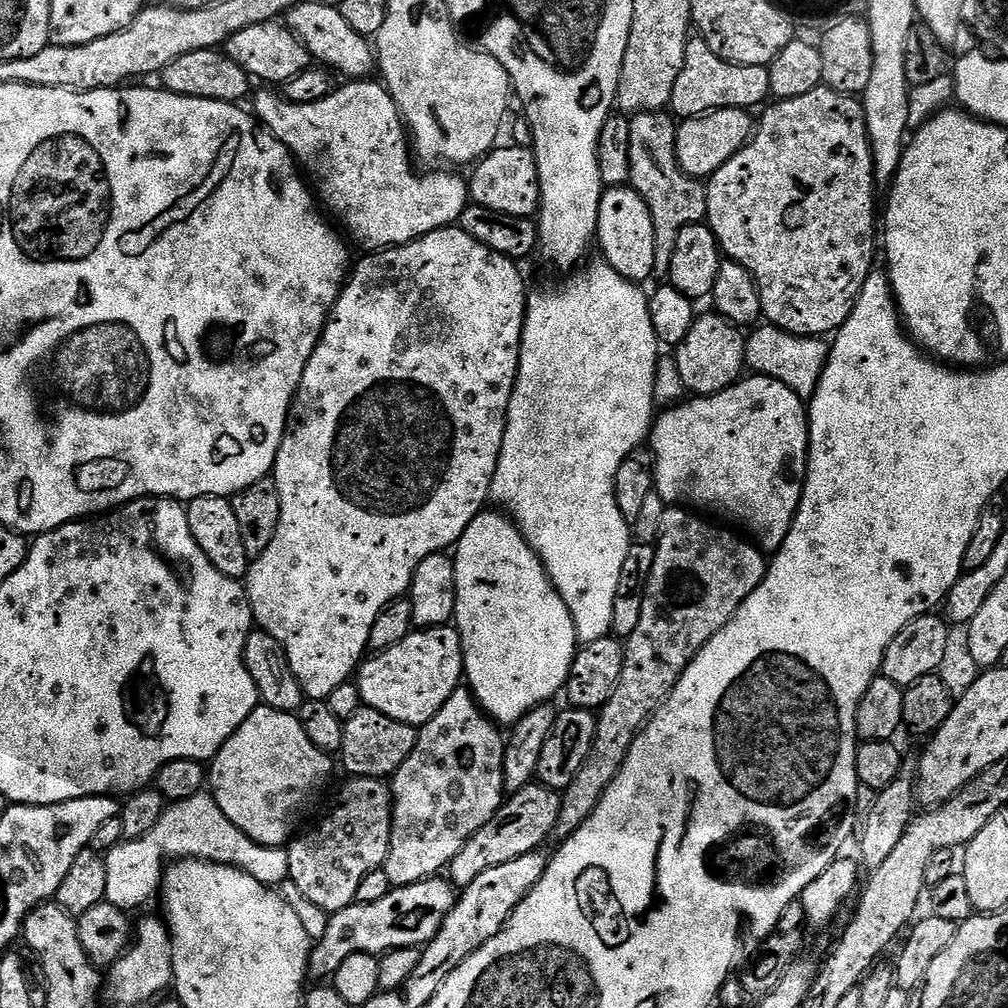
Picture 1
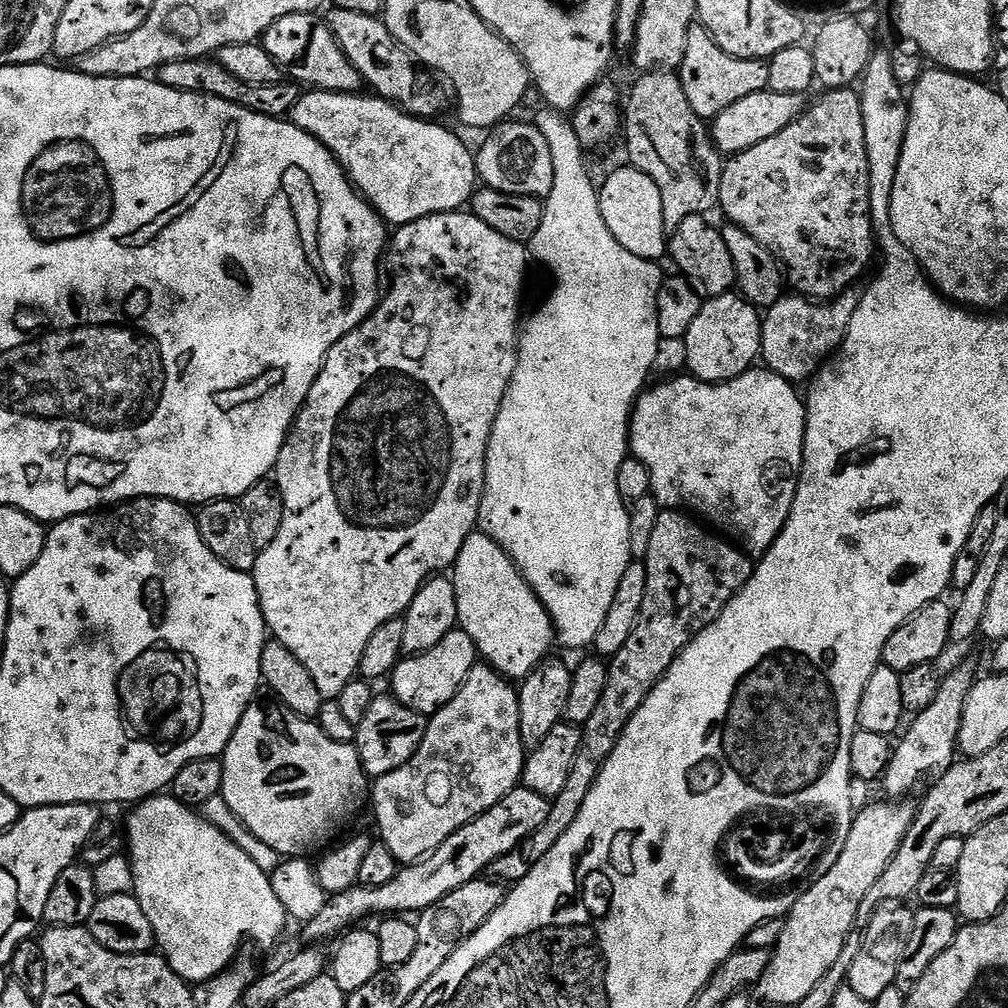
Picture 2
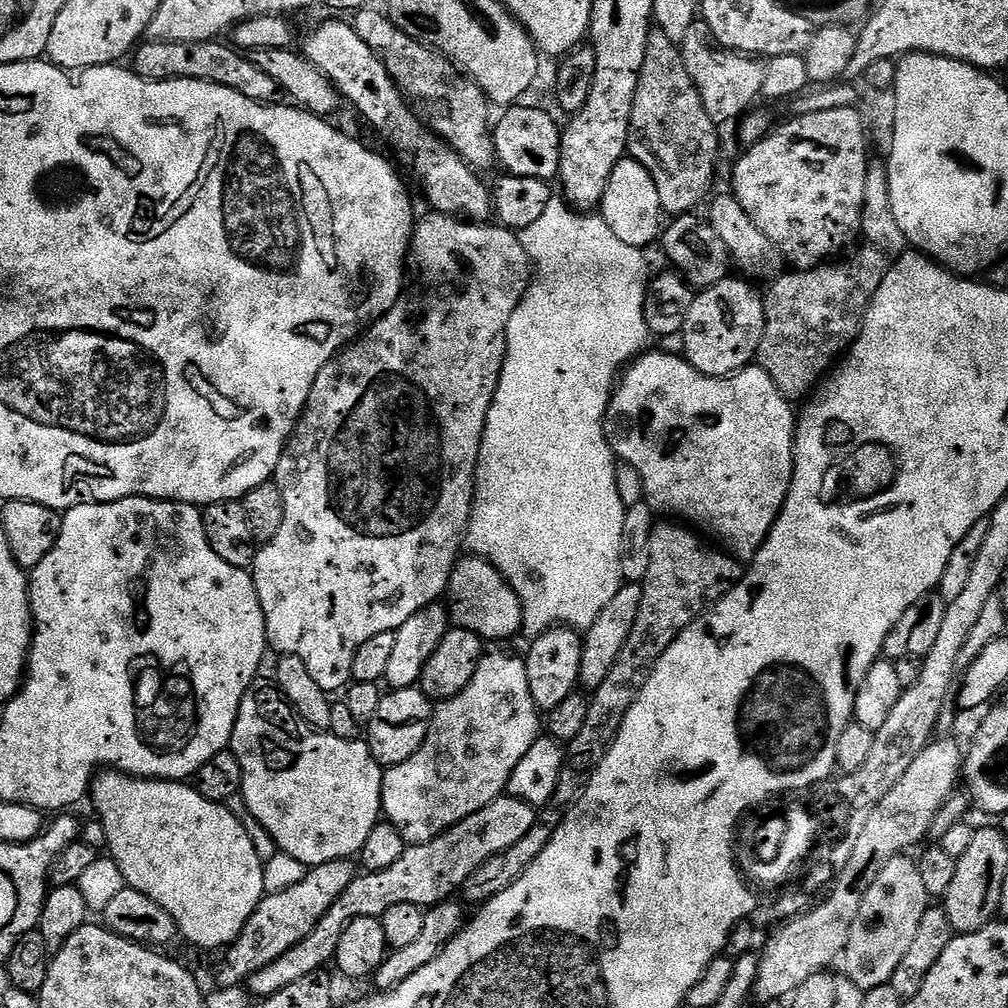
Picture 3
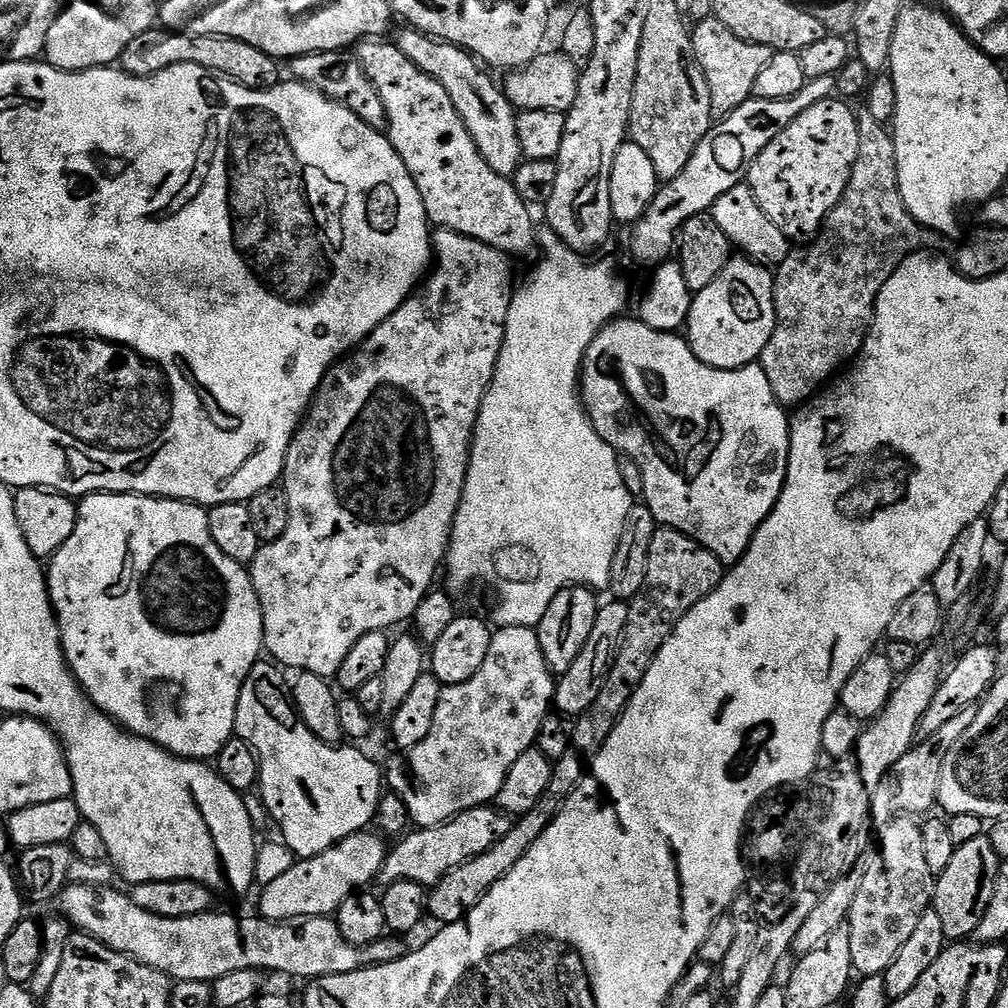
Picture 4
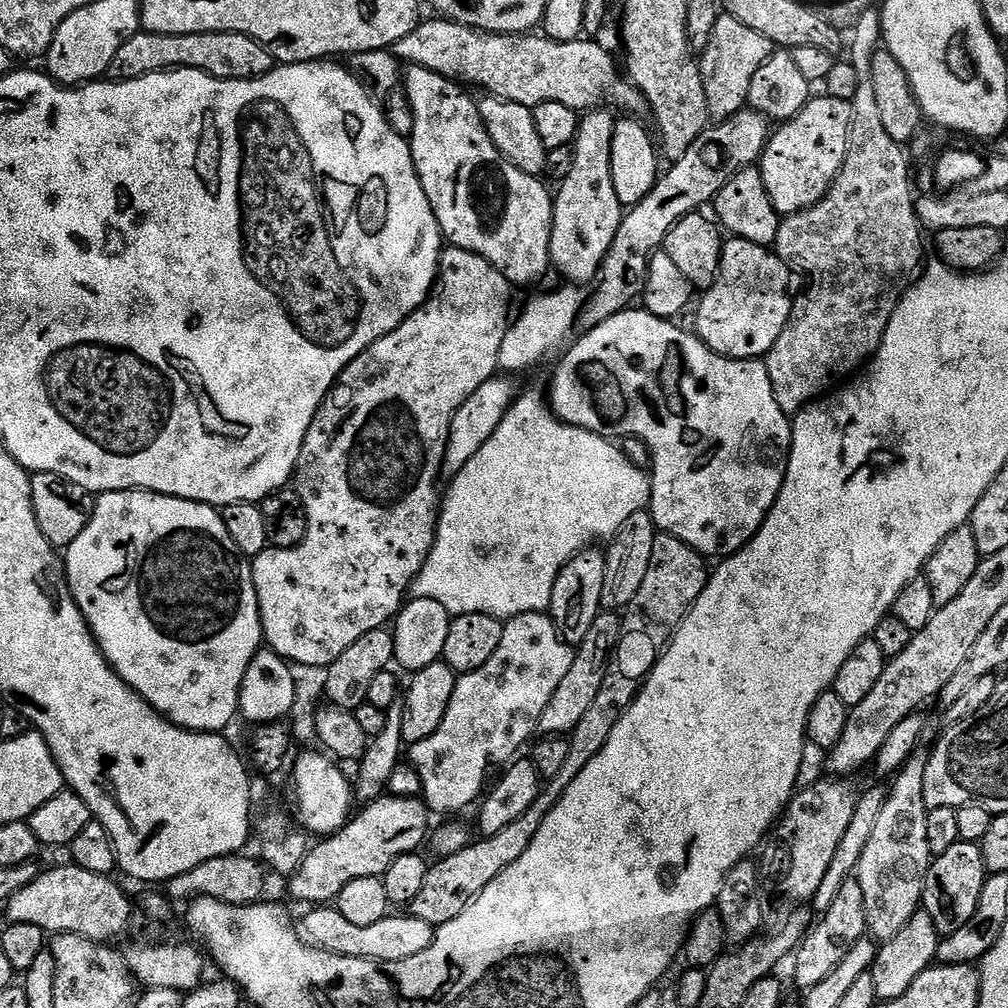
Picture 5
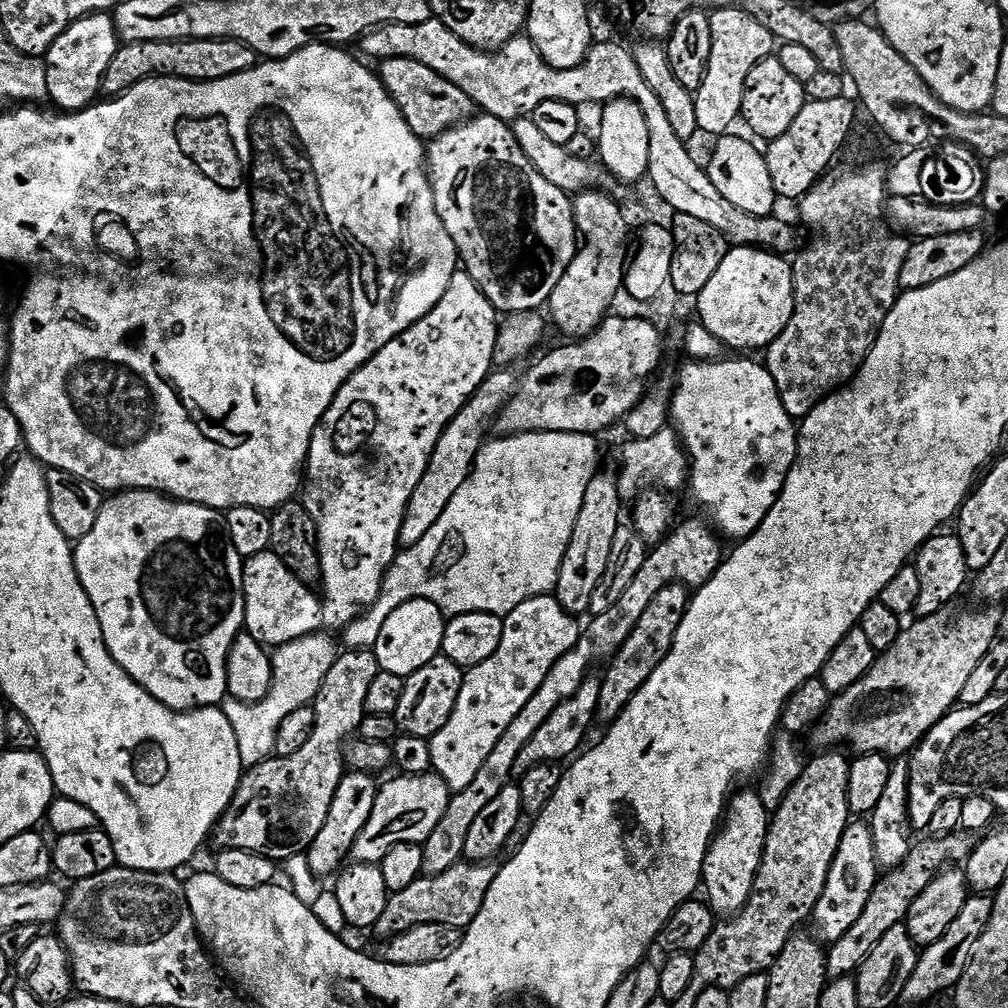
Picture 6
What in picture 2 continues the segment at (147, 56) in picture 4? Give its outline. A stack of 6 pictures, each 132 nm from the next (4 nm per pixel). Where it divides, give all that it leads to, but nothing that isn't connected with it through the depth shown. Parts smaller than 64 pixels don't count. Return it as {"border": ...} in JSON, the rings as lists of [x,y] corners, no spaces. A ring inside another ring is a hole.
{"border":[[[212,58],[166,62],[158,70],[158,79],[162,86],[170,86],[170,90],[182,90],[190,94],[222,98],[226,102],[234,102],[238,106],[249,108],[251,112],[257,112],[275,120],[285,119],[291,113],[292,107],[300,101],[302,95],[301,85],[295,82],[281,82],[267,84],[266,86],[254,86],[246,82],[238,82],[238,78],[234,78],[229,72],[225,72],[219,63]]]}

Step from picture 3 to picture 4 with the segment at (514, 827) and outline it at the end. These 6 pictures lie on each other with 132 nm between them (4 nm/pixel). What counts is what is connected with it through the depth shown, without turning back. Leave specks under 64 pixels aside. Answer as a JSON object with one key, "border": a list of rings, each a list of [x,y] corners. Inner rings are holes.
{"border":[[[492,806],[468,808],[452,819],[445,820],[443,824],[417,827],[415,829],[417,832],[409,831],[403,837],[405,840],[393,852],[391,849],[385,855],[382,869],[383,883],[390,885],[399,880],[410,880],[425,886],[439,885],[440,881],[455,868],[492,849],[512,831],[513,827],[513,821]]]}

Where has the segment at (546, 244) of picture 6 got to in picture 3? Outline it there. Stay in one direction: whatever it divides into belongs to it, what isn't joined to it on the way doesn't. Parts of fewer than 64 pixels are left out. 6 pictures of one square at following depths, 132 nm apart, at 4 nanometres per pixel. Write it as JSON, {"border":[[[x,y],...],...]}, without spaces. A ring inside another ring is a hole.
{"border":[[[332,19],[336,20],[328,20],[325,24],[318,25],[305,38],[302,54],[318,70],[322,70],[322,74],[326,74],[326,78],[330,78],[332,85],[340,91],[341,97],[347,103],[349,100],[364,115],[365,122],[404,159],[405,166],[412,168],[413,174],[420,179],[420,188],[424,191],[425,198],[433,204],[431,207],[435,211],[445,214],[463,214],[476,222],[487,221],[494,212],[489,185],[487,183],[483,184],[480,181],[483,179],[464,163],[464,159],[449,144],[444,143],[428,127],[427,123],[413,111],[404,93],[400,91],[398,85],[390,78],[384,63],[374,54],[374,50],[370,50],[370,46],[366,46],[366,42],[362,42],[358,30],[354,30],[347,19]]]}

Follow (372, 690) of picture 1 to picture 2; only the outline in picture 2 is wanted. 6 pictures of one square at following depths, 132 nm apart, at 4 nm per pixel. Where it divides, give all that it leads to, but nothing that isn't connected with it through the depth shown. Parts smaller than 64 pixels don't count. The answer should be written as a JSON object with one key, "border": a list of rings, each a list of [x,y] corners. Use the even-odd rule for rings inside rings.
{"border":[[[456,627],[438,646],[426,650],[417,656],[405,655],[400,663],[396,665],[390,677],[391,695],[396,697],[396,701],[418,714],[431,718],[435,712],[442,710],[454,694],[466,682],[466,674],[478,662],[478,653],[470,634],[466,634],[461,627]]]}

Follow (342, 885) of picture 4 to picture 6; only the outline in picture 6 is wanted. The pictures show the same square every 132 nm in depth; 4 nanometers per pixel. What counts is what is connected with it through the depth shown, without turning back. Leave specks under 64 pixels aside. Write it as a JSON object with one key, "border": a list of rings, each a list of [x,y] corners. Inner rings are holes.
{"border":[[[396,774],[393,780],[379,785],[374,810],[370,810],[370,818],[362,826],[362,834],[354,842],[350,853],[353,861],[361,864],[379,865],[384,853],[395,844],[423,845],[426,838],[438,826],[442,814],[446,814],[446,806],[450,799],[450,789],[443,778],[435,774],[422,776],[406,776]]]}

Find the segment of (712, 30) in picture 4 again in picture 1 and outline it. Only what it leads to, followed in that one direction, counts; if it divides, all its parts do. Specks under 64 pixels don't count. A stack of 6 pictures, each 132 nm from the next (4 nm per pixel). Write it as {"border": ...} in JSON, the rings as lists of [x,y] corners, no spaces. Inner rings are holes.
{"border":[[[692,38],[686,46],[686,62],[682,66],[682,74],[678,74],[678,82],[674,82],[670,108],[677,117],[691,118],[727,108],[756,110],[756,107],[759,109],[765,103],[764,99],[771,96],[770,74],[767,67],[731,64],[718,58],[718,54],[710,50],[704,39]]]}

